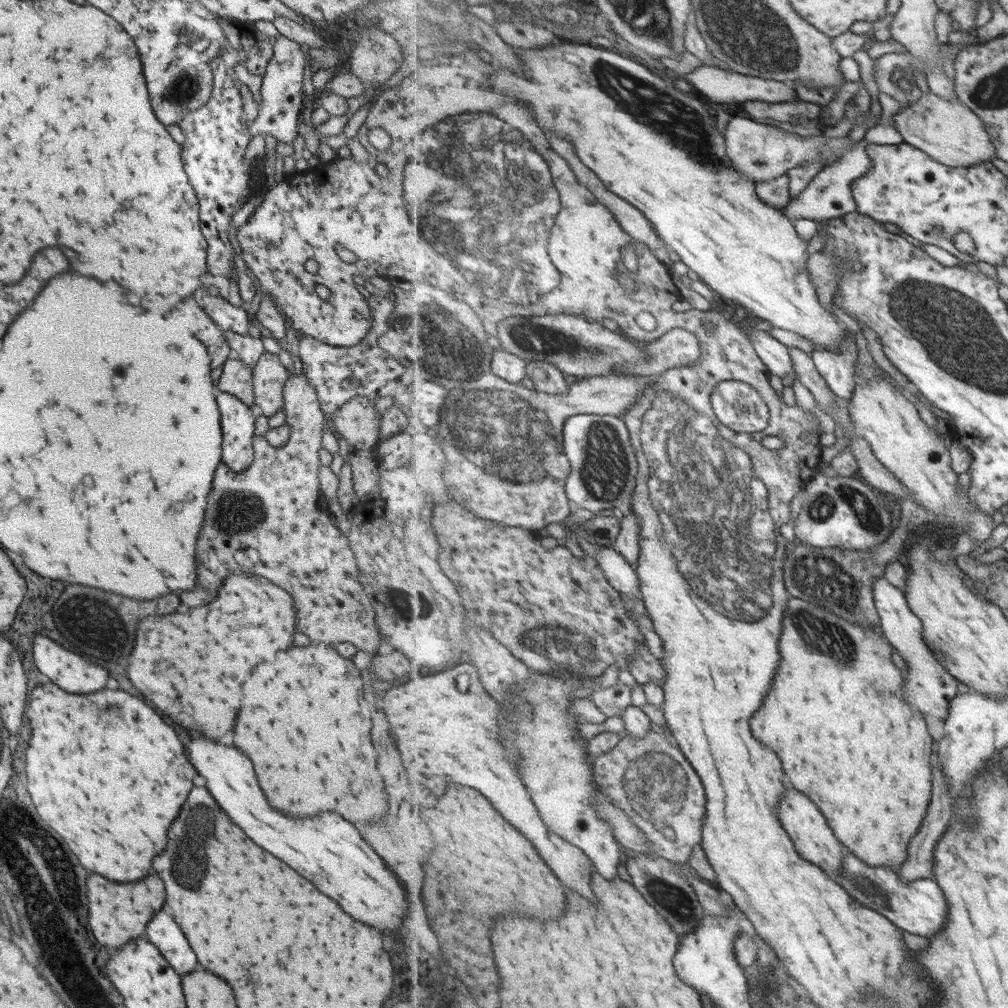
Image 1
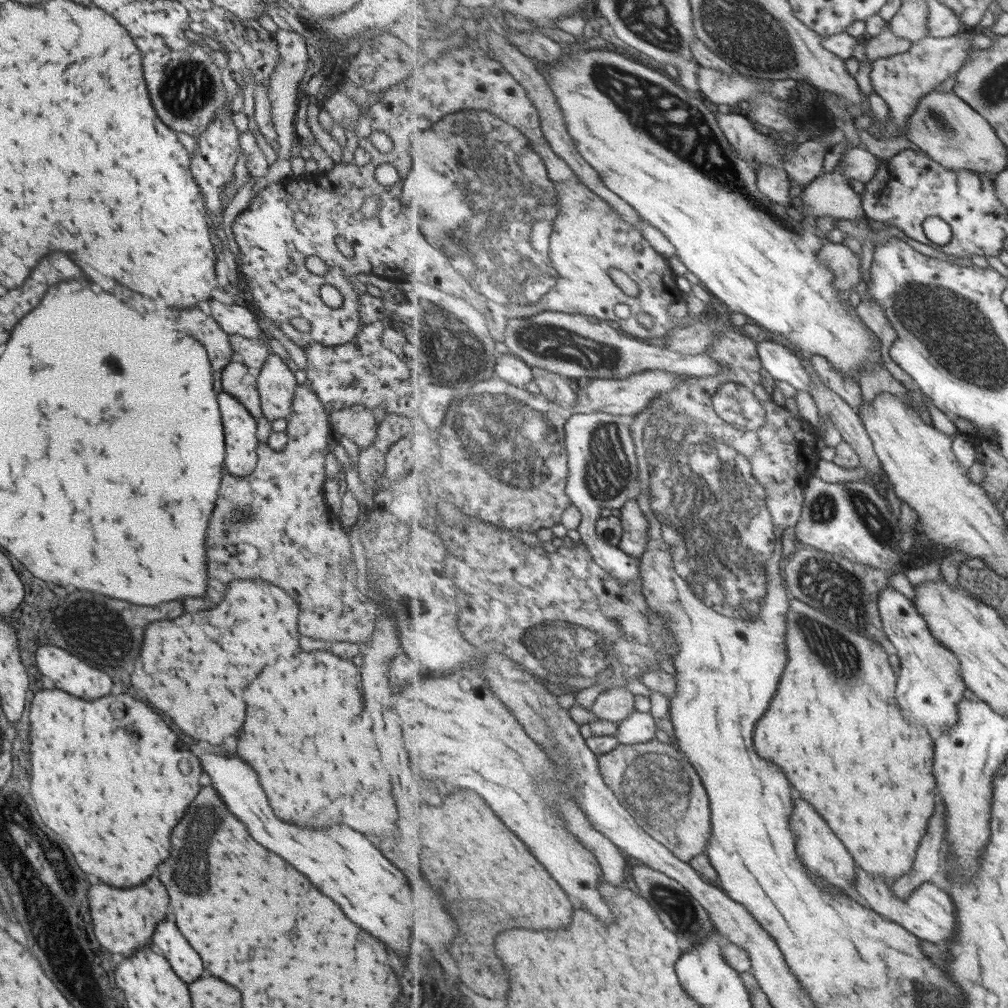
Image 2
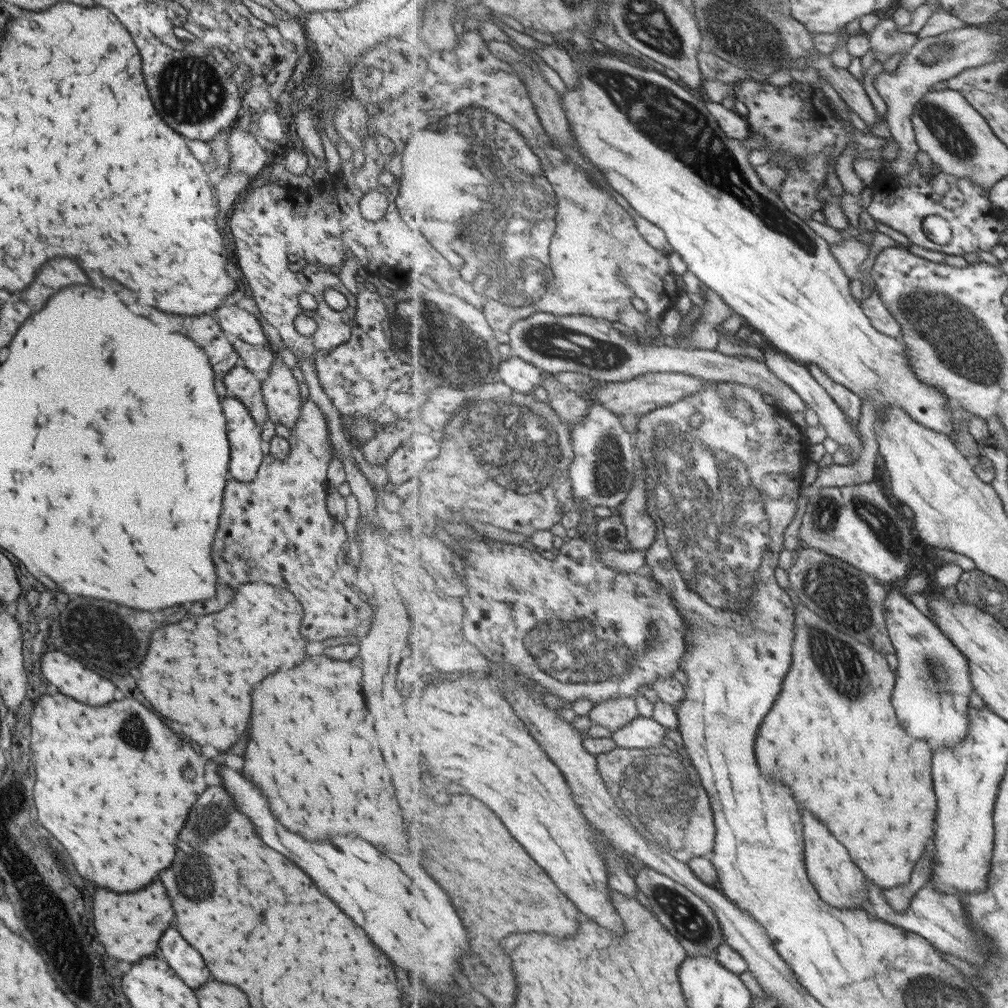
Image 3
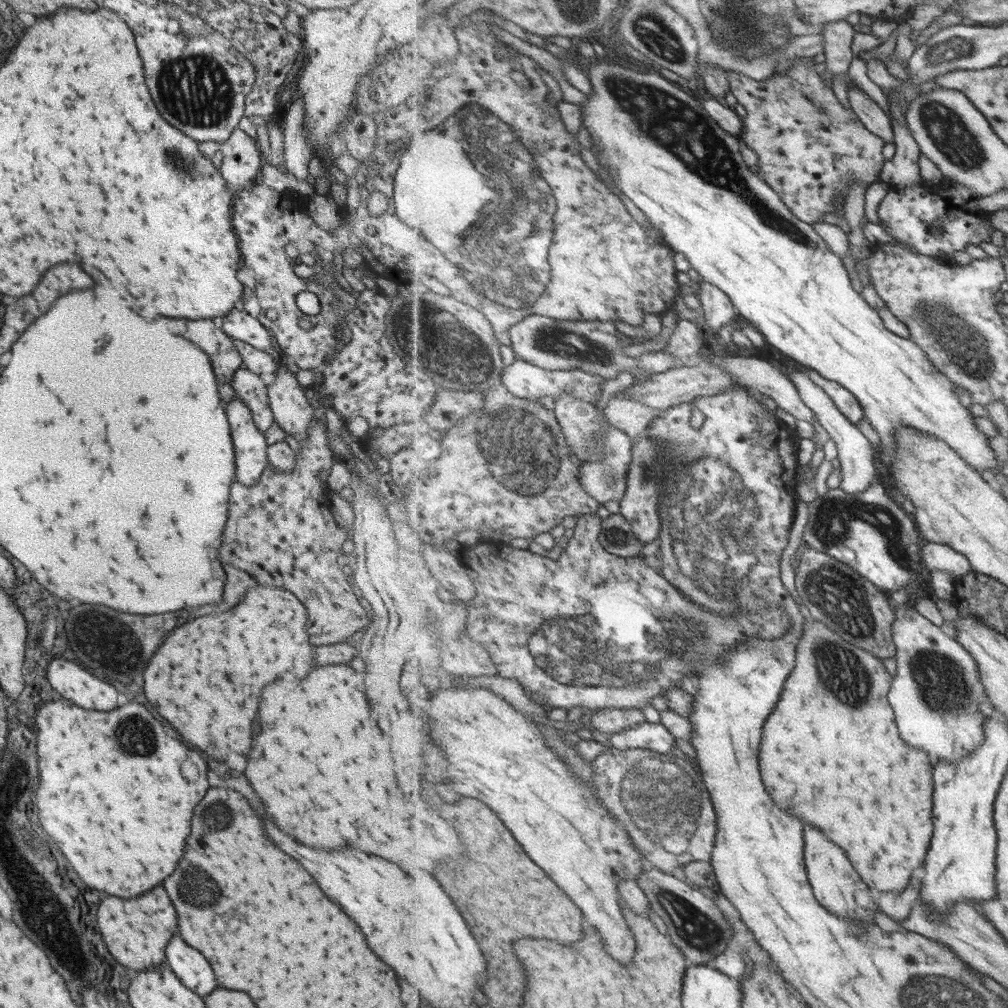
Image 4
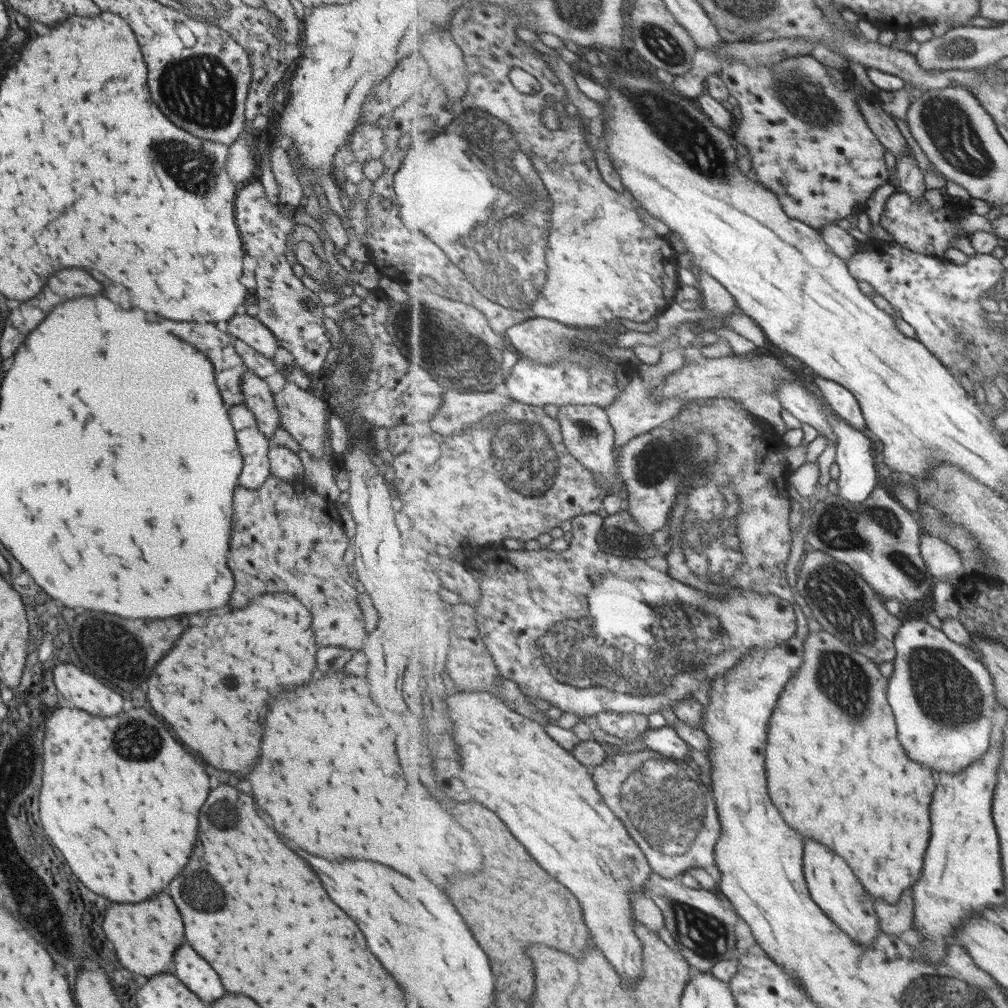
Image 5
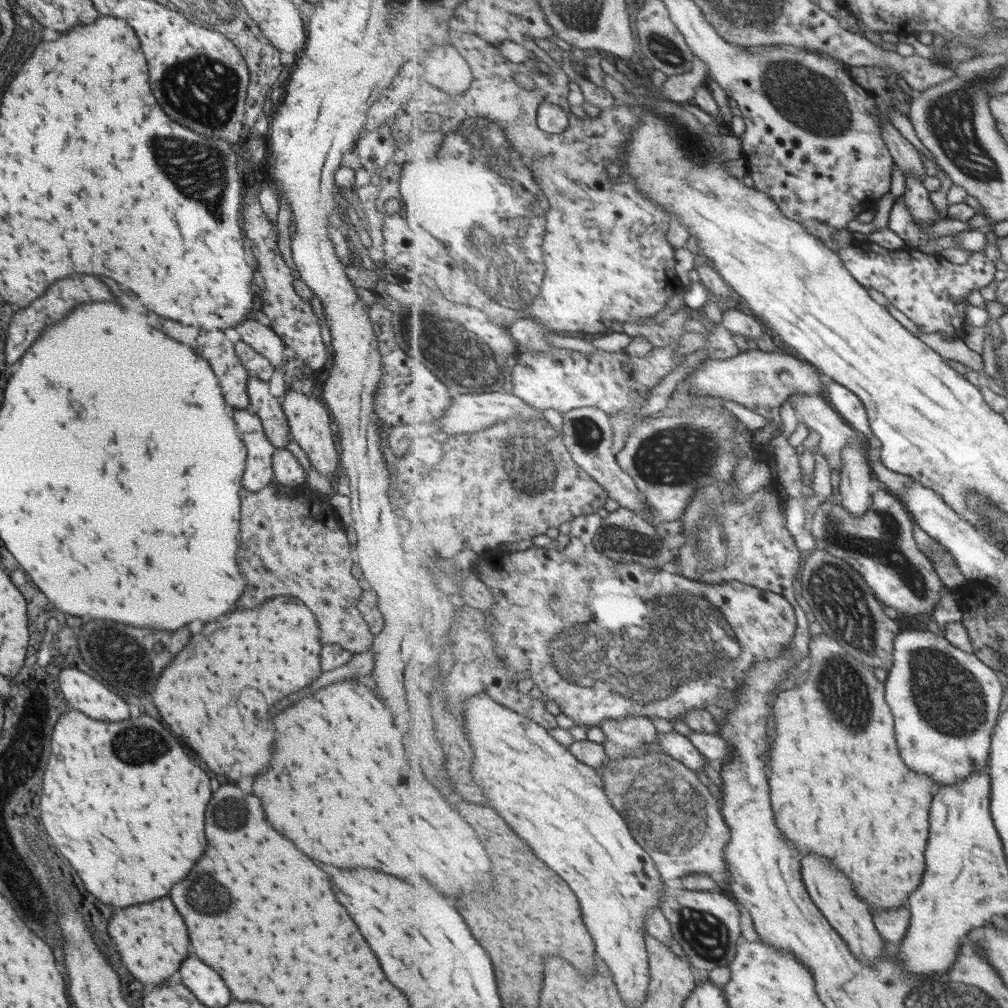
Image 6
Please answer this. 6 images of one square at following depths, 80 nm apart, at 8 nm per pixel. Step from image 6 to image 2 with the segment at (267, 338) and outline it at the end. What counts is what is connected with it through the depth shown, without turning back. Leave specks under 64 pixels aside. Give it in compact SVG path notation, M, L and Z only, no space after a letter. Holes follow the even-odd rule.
M215 299L207 300L212 319L228 335L236 334L248 339L265 338L257 314L243 304L223 304Z

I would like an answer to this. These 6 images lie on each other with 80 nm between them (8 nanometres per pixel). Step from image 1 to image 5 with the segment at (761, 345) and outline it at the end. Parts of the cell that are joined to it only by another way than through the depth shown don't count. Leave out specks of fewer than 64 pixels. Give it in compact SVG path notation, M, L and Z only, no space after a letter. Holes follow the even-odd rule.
M834 411L833 416L830 418L830 423L834 433L838 436L836 464L839 465L840 469L838 477L839 495L852 503L861 504L861 502L865 502L869 498L871 492L877 487L877 471L881 469L881 467L875 465L873 442L858 428L850 425L846 419L835 414Z

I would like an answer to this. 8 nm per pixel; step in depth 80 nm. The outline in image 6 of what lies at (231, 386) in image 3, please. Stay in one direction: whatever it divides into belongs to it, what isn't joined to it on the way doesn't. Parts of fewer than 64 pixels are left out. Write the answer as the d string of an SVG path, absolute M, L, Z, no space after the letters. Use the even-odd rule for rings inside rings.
M257 377L247 378L248 410L259 417L266 439L274 448L285 449L286 440L291 437L288 424L277 397L272 396L267 387L267 382Z

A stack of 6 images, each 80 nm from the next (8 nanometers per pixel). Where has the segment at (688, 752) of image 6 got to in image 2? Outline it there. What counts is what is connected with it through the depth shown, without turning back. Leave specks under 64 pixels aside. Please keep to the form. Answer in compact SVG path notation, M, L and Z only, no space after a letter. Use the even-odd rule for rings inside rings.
M635 711L619 724L615 733L620 744L634 745L649 742L657 736L657 724L651 713Z

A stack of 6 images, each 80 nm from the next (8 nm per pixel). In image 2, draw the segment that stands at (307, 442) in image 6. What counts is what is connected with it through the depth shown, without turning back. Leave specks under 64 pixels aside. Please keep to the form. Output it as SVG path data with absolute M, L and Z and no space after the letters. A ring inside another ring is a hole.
M269 351L255 379L255 385L262 415L268 421L276 418L287 420L296 383L293 373L278 355Z

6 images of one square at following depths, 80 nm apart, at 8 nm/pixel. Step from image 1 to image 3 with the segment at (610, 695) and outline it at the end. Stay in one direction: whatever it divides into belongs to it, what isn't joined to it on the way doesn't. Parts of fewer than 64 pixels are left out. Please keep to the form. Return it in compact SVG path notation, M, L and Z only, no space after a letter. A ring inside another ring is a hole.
M635 697L611 698L595 704L588 717L593 724L599 724L615 732L633 719L639 718L639 710L635 706Z

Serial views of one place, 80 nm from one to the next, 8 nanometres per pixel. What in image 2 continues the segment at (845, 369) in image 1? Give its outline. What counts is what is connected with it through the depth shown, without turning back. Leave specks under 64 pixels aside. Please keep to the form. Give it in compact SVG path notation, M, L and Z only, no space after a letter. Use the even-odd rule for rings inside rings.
M810 356L818 375L832 388L843 400L849 403L859 414L860 404L863 403L861 388L856 378L843 374L836 366L823 356Z

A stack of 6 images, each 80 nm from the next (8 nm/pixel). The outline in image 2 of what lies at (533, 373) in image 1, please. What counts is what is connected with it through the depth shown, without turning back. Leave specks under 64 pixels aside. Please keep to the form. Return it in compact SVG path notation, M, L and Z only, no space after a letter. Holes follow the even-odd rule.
M532 367L532 369L534 370L534 382L545 396L562 407L576 405L578 393L573 390L573 386L569 384L567 378L546 368Z

